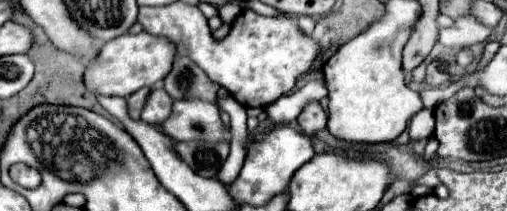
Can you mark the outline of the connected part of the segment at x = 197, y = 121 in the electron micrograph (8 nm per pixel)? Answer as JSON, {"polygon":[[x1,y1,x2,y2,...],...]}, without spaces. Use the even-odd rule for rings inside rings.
{"polygon":[[198,98,174,100,172,116,162,124,162,130,176,142,198,140,212,144,230,144,232,140,230,126,220,118,220,108]]}

